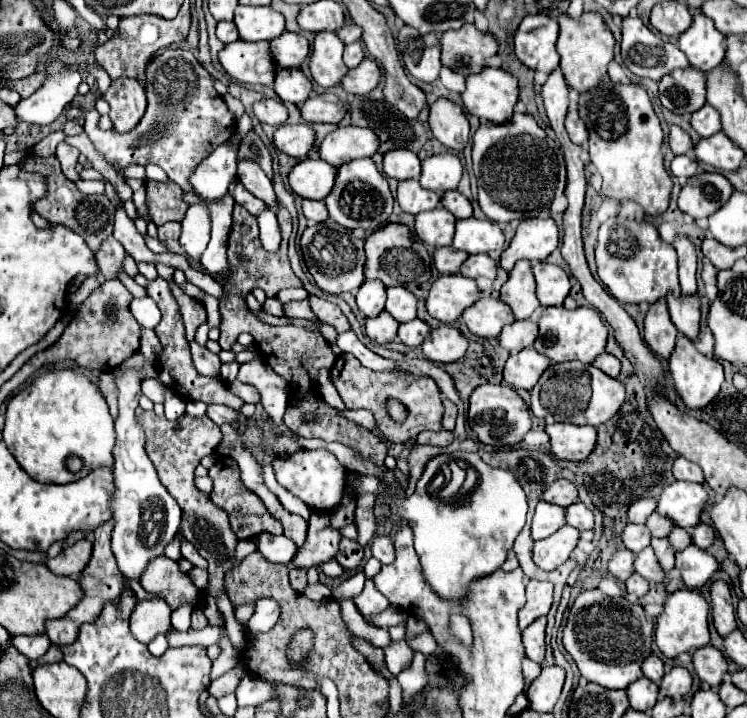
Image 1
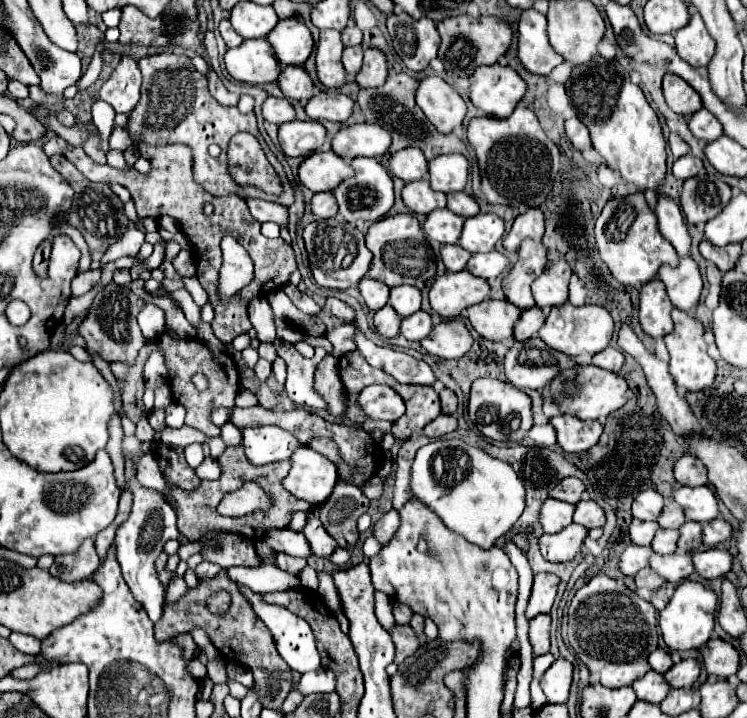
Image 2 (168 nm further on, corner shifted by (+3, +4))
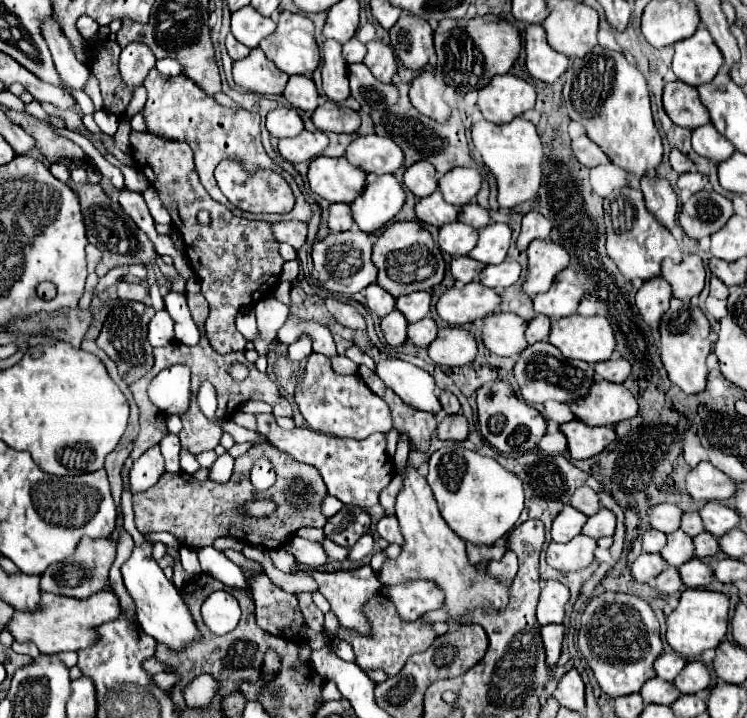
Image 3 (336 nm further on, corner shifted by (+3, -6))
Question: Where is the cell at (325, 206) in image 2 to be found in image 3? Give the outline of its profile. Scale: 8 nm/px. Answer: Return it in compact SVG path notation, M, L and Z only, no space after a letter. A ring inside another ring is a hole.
M330 204L330 208L328 208L328 228L332 232L350 230L352 224L354 224L354 220L350 216L348 204Z

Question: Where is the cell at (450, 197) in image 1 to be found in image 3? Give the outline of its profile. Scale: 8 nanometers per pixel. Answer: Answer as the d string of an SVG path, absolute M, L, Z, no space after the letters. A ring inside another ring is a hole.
M466 204L466 206L460 208L458 220L464 222L464 224L468 224L468 226L474 226L476 230L480 230L480 228L488 226L490 216L488 216L488 210L484 210L482 206L478 206L478 204Z

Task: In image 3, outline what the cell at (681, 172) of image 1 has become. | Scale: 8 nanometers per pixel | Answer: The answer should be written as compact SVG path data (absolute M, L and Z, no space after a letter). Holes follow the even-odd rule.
M692 170L692 172L686 172L686 174L680 174L678 178L678 188L688 188L690 192L700 192L704 190L704 186L708 184L708 176L700 174L698 170Z

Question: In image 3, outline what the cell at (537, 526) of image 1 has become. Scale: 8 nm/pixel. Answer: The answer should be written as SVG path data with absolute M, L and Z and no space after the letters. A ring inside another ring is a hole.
M564 506L558 512L558 516L554 518L554 522L552 522L552 530L550 530L552 540L554 542L572 540L576 534L580 534L580 530L586 524L586 520L588 520L588 516L584 516L582 512L574 510L572 506Z

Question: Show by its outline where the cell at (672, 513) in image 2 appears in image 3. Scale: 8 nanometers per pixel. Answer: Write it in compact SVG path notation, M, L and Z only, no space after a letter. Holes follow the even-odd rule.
M690 512L690 514L682 514L682 522L680 522L680 530L688 536L696 536L700 534L702 528L702 520L698 516L698 512Z

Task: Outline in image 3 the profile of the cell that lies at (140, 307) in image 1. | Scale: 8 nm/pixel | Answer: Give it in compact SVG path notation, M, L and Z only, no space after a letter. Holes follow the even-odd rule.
M160 310L148 324L148 342L154 348L158 348L170 344L172 340L174 340L174 320L166 310Z

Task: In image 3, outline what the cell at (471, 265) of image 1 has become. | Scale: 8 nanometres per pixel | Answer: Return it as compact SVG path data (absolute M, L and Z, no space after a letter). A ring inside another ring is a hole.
M502 262L502 264L488 264L480 276L478 282L488 288L508 288L520 278L520 264L518 262Z

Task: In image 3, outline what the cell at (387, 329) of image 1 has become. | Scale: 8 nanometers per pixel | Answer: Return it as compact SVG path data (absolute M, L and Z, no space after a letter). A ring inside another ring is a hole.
M392 310L388 316L384 316L380 328L382 328L384 338L386 338L386 342L390 346L398 346L398 344L406 342L408 322L406 322L406 318L404 318L404 314L400 310Z

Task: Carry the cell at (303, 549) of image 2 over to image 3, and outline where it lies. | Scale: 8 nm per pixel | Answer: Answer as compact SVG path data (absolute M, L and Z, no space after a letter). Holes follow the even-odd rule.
M294 536L288 548L298 564L304 564L310 568L320 568L322 564L326 564L326 554L318 542L310 542L310 540Z

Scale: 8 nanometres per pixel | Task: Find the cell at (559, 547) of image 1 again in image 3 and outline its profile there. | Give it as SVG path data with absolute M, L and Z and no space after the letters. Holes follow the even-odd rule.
M578 534L574 540L566 544L550 542L546 552L546 562L548 566L562 572L582 570L594 560L594 548L596 548L596 540L584 534Z

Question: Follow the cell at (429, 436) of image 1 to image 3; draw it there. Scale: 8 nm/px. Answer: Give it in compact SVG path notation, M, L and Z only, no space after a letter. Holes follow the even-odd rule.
M462 414L444 416L444 420L438 424L436 430L440 440L466 440L468 436L468 422Z

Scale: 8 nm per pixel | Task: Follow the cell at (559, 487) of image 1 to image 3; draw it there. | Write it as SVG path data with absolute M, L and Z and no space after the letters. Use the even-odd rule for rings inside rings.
M588 486L578 488L578 490L570 496L570 502L568 502L568 504L574 506L576 510L580 510L580 512L586 514L586 516L596 514L598 508L600 508L600 502L598 502L596 492L594 492L592 488L588 488Z

